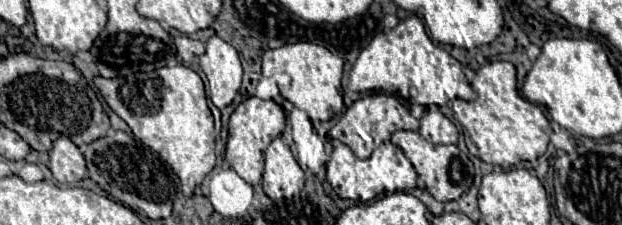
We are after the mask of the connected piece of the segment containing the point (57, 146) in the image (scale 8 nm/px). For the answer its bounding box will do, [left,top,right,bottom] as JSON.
[49,136,87,184]

